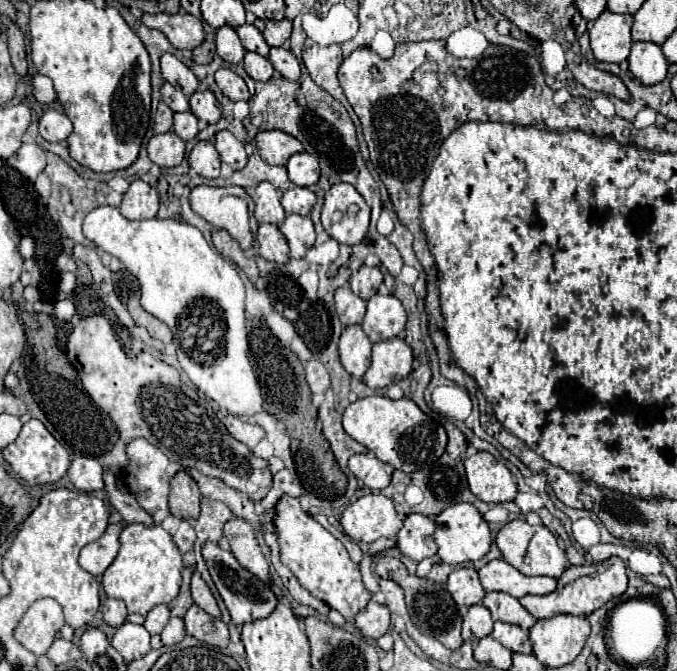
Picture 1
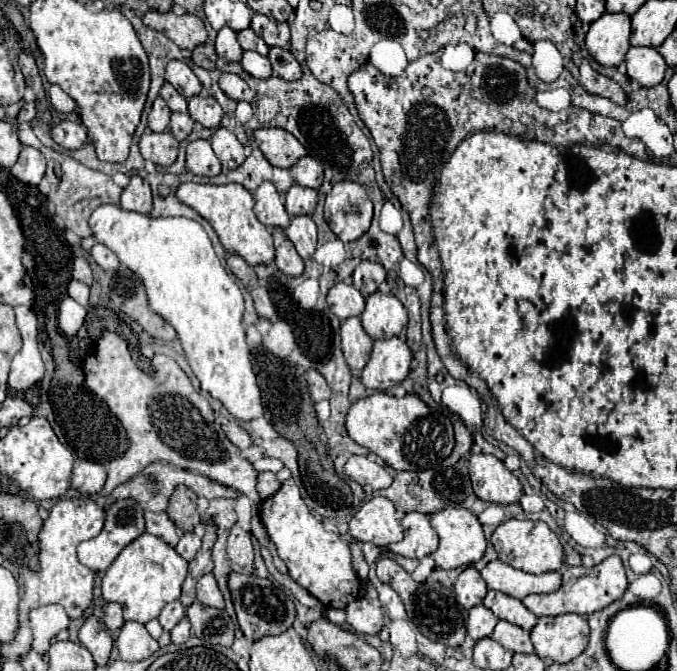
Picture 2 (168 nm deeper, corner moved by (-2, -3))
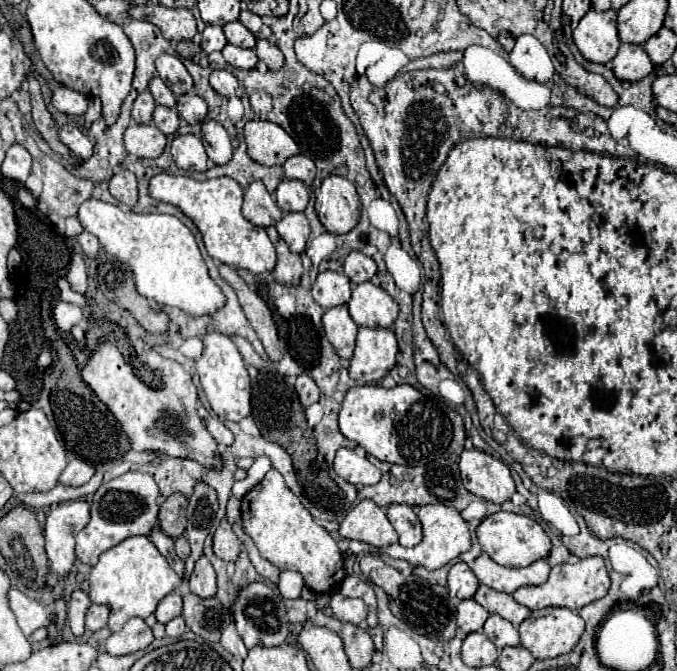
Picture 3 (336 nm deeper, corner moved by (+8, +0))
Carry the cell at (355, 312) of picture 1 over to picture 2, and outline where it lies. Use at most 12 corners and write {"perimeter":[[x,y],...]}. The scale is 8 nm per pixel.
{"perimeter":[[350,283],[328,291],[328,305],[340,319],[362,315],[362,293]]}

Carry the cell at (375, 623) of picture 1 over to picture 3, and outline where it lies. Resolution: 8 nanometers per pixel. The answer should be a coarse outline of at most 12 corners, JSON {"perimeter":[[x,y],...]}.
{"perimeter":[[332,596],[330,608],[338,620],[364,622],[368,606],[360,598]]}

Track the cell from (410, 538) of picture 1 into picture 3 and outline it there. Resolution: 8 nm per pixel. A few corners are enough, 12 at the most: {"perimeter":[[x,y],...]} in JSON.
{"perimeter":[[390,504],[386,516],[402,546],[422,540],[422,526],[412,506]]}

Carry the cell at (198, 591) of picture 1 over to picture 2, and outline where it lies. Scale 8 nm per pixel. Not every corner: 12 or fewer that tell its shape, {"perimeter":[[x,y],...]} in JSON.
{"perimeter":[[212,573],[198,579],[196,595],[206,607],[224,609]]}

